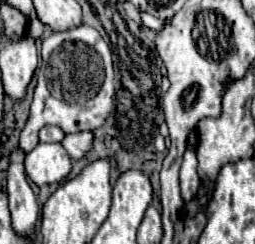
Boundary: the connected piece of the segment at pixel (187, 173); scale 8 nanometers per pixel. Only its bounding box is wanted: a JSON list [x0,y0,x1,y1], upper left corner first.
[179,149,199,199]

